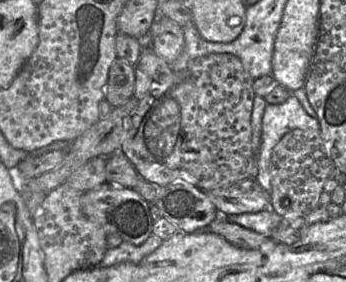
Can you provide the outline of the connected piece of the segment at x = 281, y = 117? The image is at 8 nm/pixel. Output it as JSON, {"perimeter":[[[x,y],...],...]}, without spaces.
{"perimeter":[[[291,95],[282,104],[267,104],[262,118],[262,138],[256,155],[255,181],[269,193],[271,191],[270,160],[273,148],[287,133],[295,130],[320,132],[317,118],[307,114],[299,100]]]}

